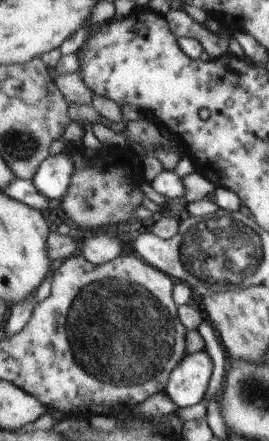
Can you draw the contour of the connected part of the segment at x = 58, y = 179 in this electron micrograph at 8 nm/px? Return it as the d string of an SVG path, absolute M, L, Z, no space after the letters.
M71 149L47 157L35 171L30 182L41 196L62 197L69 186L73 174L73 154Z

